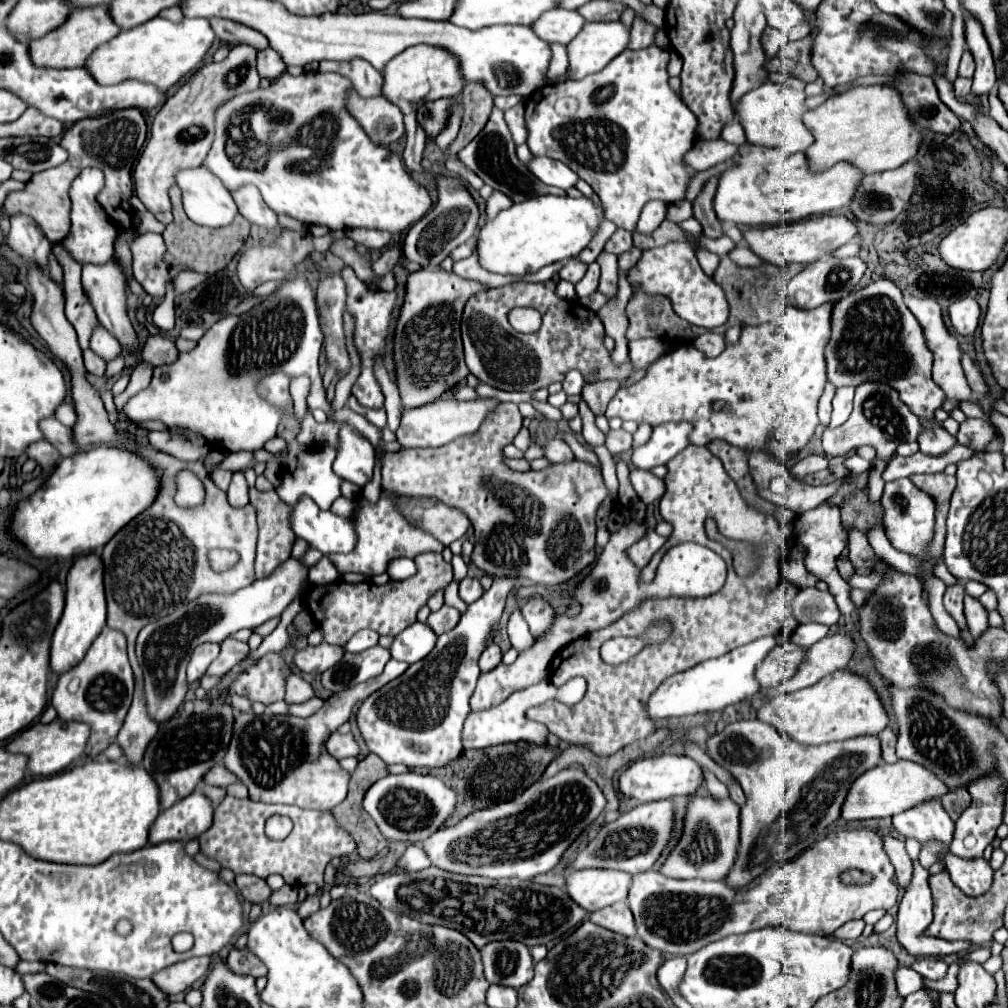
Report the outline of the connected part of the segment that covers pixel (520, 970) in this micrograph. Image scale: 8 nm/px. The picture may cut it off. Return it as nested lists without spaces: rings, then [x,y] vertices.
[[[492,941],[484,945],[480,953],[488,983],[518,989],[534,977],[534,959],[530,949],[520,941]]]

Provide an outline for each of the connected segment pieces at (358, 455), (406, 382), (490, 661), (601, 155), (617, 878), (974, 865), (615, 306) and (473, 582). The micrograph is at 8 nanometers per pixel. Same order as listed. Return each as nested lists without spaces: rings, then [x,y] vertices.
[[[344,421],[338,431],[338,455],[334,461],[334,471],[342,479],[364,487],[374,469],[374,447],[372,443],[358,433],[358,429]]]
[[[420,269],[408,275],[406,299],[394,339],[394,361],[404,409],[436,401],[470,373],[464,363],[458,329],[466,301],[486,289],[488,285],[480,281],[464,279],[444,269]]]
[[[490,643],[488,647],[486,647],[486,651],[482,653],[482,657],[480,657],[480,671],[490,671],[490,669],[494,669],[498,663],[502,661],[502,655],[500,655],[500,647],[496,645],[496,643]]]
[[[652,45],[652,47],[646,47],[646,49],[638,49],[638,51],[632,51],[632,49],[626,49],[622,51],[616,59],[612,59],[602,71],[598,73],[592,73],[592,75],[586,75],[584,79],[576,81],[576,79],[570,79],[562,85],[544,85],[542,89],[536,89],[528,99],[526,99],[526,125],[528,125],[528,147],[532,151],[532,155],[536,157],[550,157],[550,159],[558,159],[562,163],[566,163],[574,173],[578,173],[580,179],[584,179],[592,189],[594,193],[600,197],[604,209],[606,209],[606,217],[610,221],[614,221],[620,229],[626,229],[626,231],[634,231],[636,227],[636,221],[638,221],[638,215],[642,211],[642,207],[648,203],[648,201],[664,201],[666,205],[672,205],[680,199],[686,199],[686,189],[688,189],[688,183],[690,179],[698,173],[694,171],[692,167],[688,167],[684,163],[684,155],[692,149],[694,141],[696,141],[696,127],[698,127],[698,119],[696,115],[692,115],[692,111],[676,97],[676,93],[670,89],[668,85],[668,61],[670,61],[670,55],[668,51]]]
[[[580,869],[566,875],[568,895],[588,913],[626,901],[632,875],[612,869]]]
[[[952,853],[946,857],[946,871],[950,873],[950,879],[960,891],[968,897],[980,897],[990,891],[994,871],[988,861],[980,859],[960,859]]]
[[[627,271],[620,273],[618,281],[618,293],[616,297],[608,299],[608,303],[598,311],[604,327],[606,327],[606,335],[614,337],[616,347],[612,351],[612,359],[614,363],[622,363],[628,359],[628,341],[626,341],[626,329],[628,329],[628,317],[626,317],[626,303],[632,295],[630,283],[626,276]]]
[[[466,577],[464,581],[460,581],[460,599],[462,599],[462,601],[466,601],[466,603],[474,603],[482,593],[484,593],[484,589],[480,587],[478,579]]]

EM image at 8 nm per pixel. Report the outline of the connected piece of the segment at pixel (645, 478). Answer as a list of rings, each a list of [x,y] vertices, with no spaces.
[[[632,469],[630,481],[632,481],[634,491],[638,493],[638,497],[644,503],[652,503],[652,501],[656,501],[656,499],[660,499],[664,495],[664,481],[654,477],[650,471]]]

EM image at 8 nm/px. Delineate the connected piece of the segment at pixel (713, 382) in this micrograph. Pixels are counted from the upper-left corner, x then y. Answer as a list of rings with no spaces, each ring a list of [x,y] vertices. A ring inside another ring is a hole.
[[[834,301],[812,311],[798,309],[796,325],[790,325],[788,331],[782,331],[778,323],[742,327],[740,341],[734,347],[724,349],[716,359],[706,359],[696,347],[680,347],[652,363],[644,379],[630,387],[620,387],[610,399],[604,415],[608,419],[620,417],[636,423],[648,421],[652,427],[666,421],[688,419],[694,423],[694,433],[690,437],[694,445],[708,445],[712,439],[724,439],[746,451],[764,447],[784,461],[792,451],[800,451],[810,441],[814,427],[818,425],[816,405],[826,385],[824,347],[832,337],[832,307]],[[718,399],[726,401],[726,409],[720,413],[712,411],[712,401]]]

